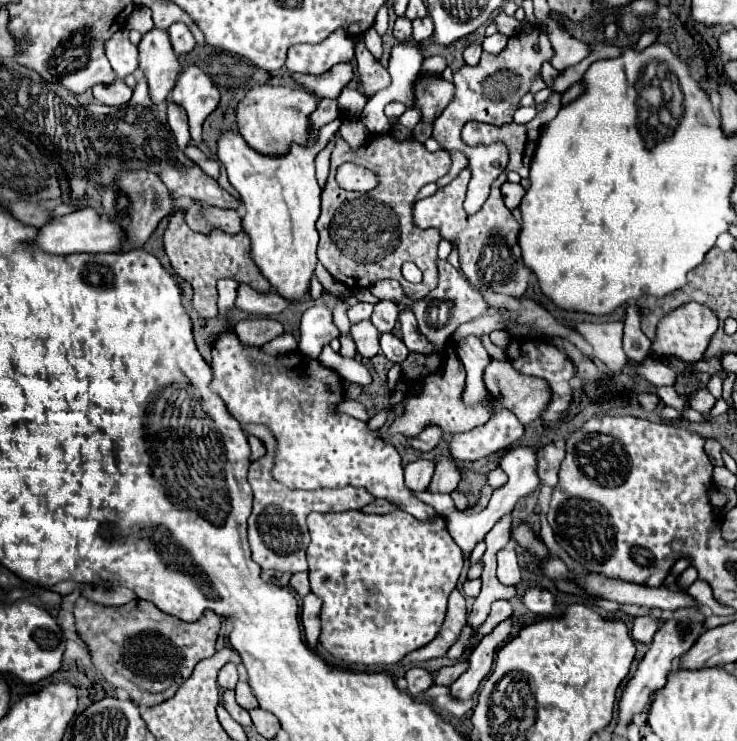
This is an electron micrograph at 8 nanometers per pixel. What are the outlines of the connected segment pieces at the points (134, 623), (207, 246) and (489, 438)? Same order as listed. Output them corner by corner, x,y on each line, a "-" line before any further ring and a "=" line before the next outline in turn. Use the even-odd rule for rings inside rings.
81,596
73,606
73,614
77,634
85,642
93,666
111,686
125,688
137,706
153,706
171,698
191,676
195,664
215,654
221,628
221,618
213,612
205,612
197,622
189,624
167,616
145,600
133,600
125,606
103,606
-
143,692
151,698
141,698
=
175,212
173,216
169,216
169,228
165,232
163,242
165,242
165,252
171,260
173,270
191,284
193,308
203,318
217,316
217,288
215,286
217,286
217,280
221,280
221,278
239,280
261,292
267,292
271,288
267,278
259,272
259,268
251,260
251,242
245,232
225,234
219,230
213,230
209,236
205,236
205,234
193,232
187,226
183,212
=
495,406
495,416
463,436
449,436
449,452
455,460
473,462
497,450
513,446
523,436
523,426
505,408

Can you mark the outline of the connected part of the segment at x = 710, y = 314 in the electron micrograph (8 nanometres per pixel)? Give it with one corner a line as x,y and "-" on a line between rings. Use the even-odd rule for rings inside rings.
687,302
687,304
675,308
673,312
669,312
667,316
663,316
659,320
655,340
653,340
651,350
649,350
647,356
677,358
677,360
683,360
687,364
695,364
699,360
703,360
705,350
709,346
709,340
713,338
717,328
719,328
719,320
717,320
717,316
715,316
715,312
711,308
707,308
705,304

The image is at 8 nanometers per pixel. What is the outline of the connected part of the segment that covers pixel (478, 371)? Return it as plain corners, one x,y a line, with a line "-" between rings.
477,336
459,338
455,344
455,352
467,370
467,386
465,386
463,400
467,400
467,404
489,400
487,390
483,388
483,370
491,362
491,356
483,348
481,340

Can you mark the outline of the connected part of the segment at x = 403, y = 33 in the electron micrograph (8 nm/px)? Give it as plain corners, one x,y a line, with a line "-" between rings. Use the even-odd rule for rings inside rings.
397,18
395,28
393,28
393,36
395,36
399,42
411,40
411,22
409,22
409,20
403,20
403,18

